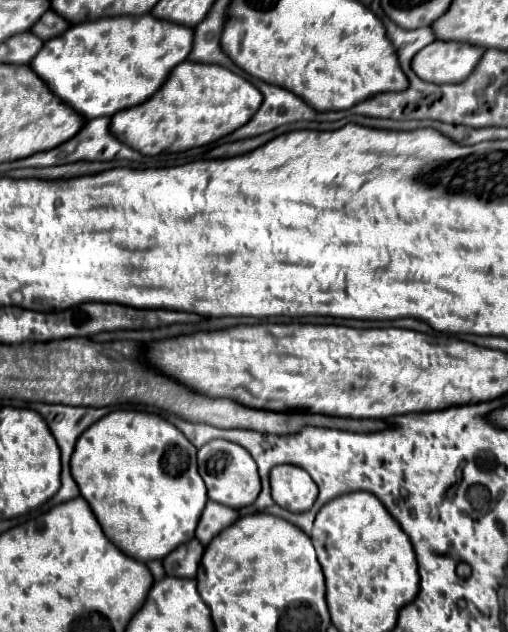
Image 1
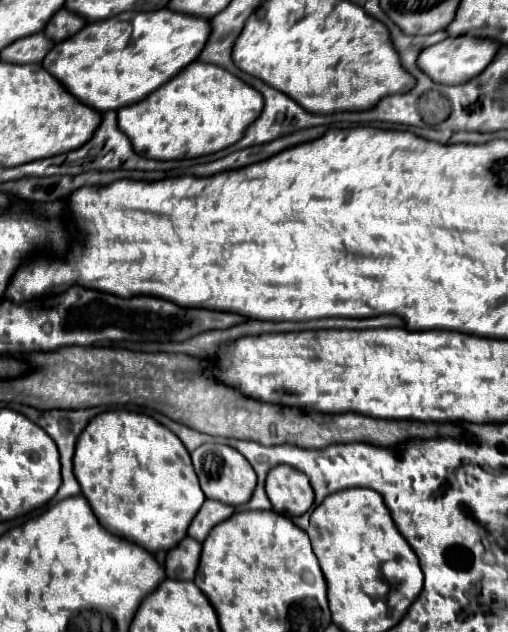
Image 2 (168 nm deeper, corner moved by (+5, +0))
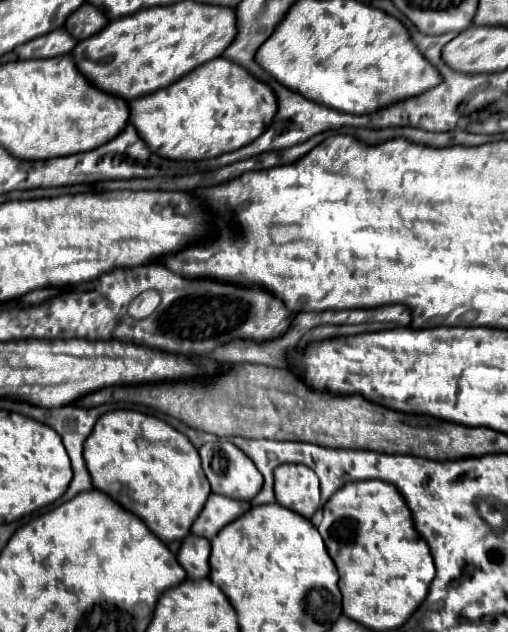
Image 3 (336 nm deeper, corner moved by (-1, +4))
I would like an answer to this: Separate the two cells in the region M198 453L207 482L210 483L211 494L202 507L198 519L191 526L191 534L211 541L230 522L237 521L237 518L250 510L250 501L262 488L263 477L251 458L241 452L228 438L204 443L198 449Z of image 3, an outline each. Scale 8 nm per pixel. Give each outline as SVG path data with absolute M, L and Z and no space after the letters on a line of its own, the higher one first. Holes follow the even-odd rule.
M228 438L204 443L198 449L201 466L210 483L211 493L222 494L234 500L251 501L262 488L263 477L251 458L241 452Z
M211 493L198 519L191 526L191 534L211 541L220 530L225 529L230 522L237 521L250 507L250 501L234 500L222 494Z

